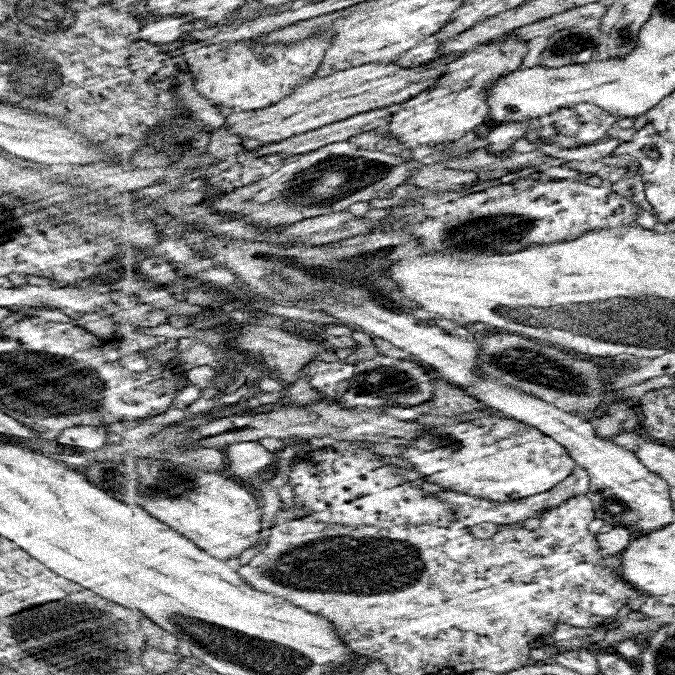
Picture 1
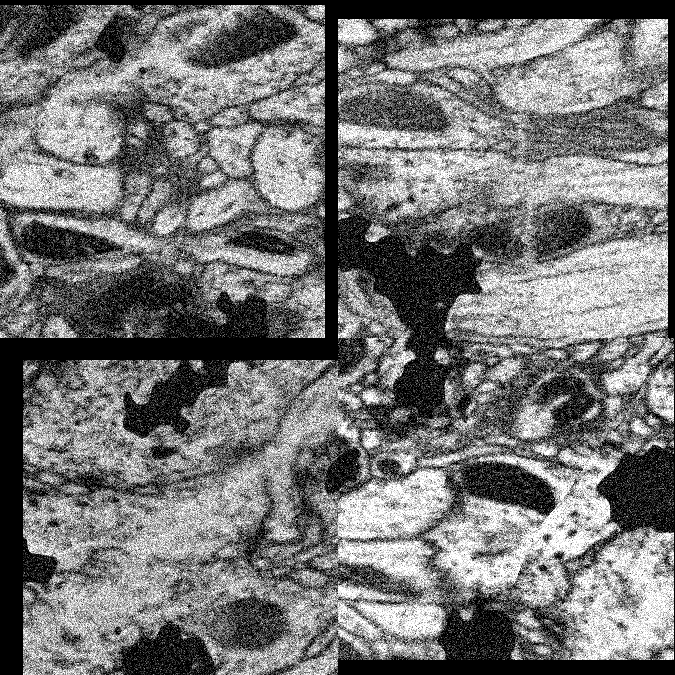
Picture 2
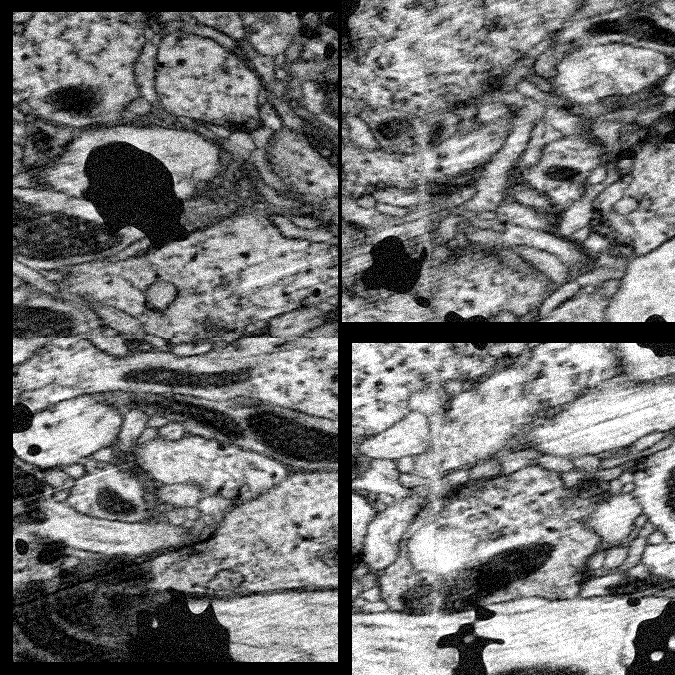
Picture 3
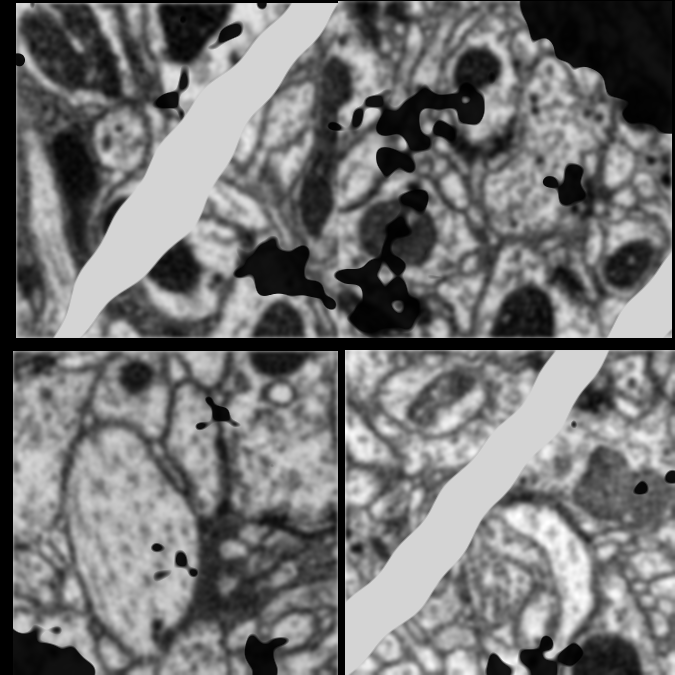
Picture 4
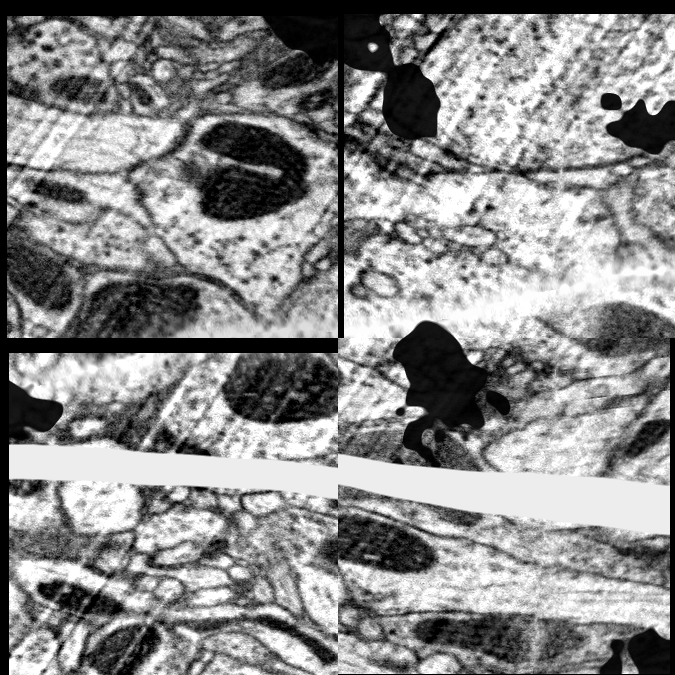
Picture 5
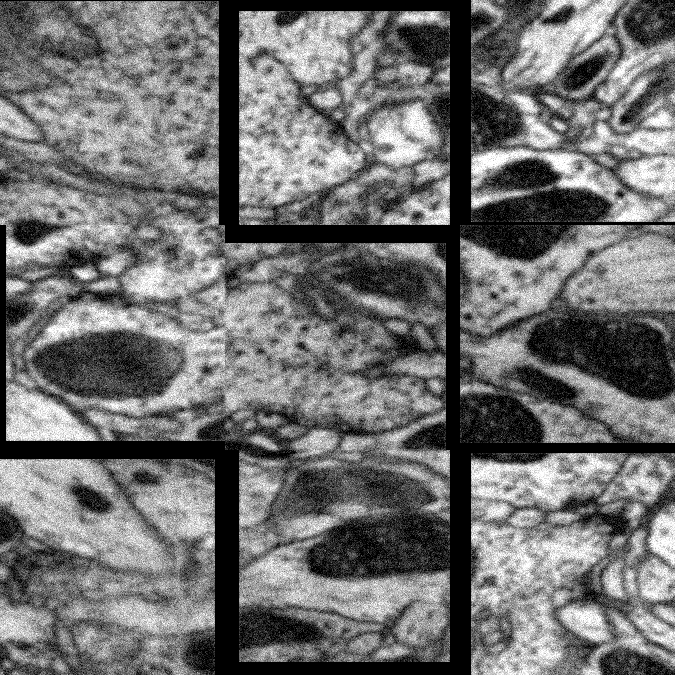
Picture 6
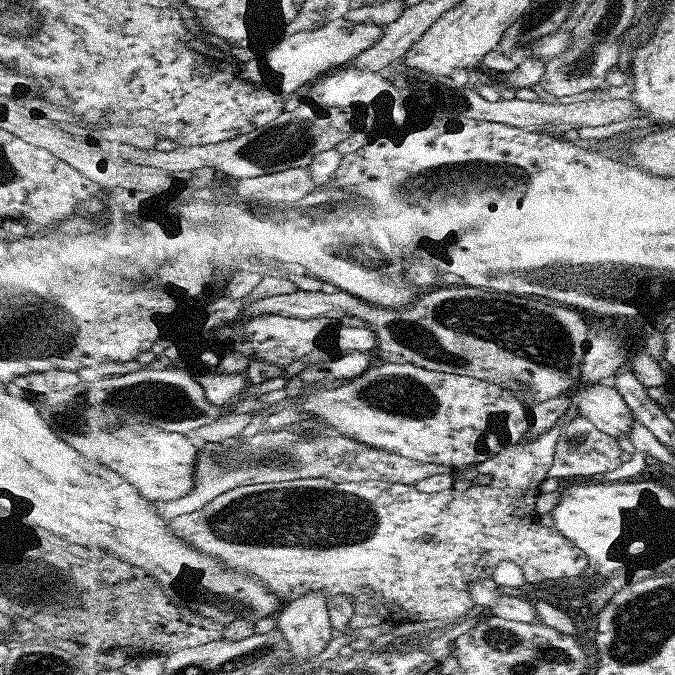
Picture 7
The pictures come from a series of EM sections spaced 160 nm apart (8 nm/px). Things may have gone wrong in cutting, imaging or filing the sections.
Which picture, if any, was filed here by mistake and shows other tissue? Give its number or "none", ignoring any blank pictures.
4

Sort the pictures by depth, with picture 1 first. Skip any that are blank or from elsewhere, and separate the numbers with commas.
1, 7, 6, 5, 2, 3

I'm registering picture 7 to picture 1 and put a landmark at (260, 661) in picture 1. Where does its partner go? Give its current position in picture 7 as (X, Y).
(218, 612)

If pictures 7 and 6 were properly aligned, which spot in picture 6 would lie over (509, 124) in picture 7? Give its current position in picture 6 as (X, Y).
(587, 155)

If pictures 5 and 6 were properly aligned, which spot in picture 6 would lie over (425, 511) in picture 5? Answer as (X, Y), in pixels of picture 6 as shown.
(321, 513)

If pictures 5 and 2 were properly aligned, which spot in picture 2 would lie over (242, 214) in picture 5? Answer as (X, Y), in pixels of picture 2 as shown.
(492, 561)

